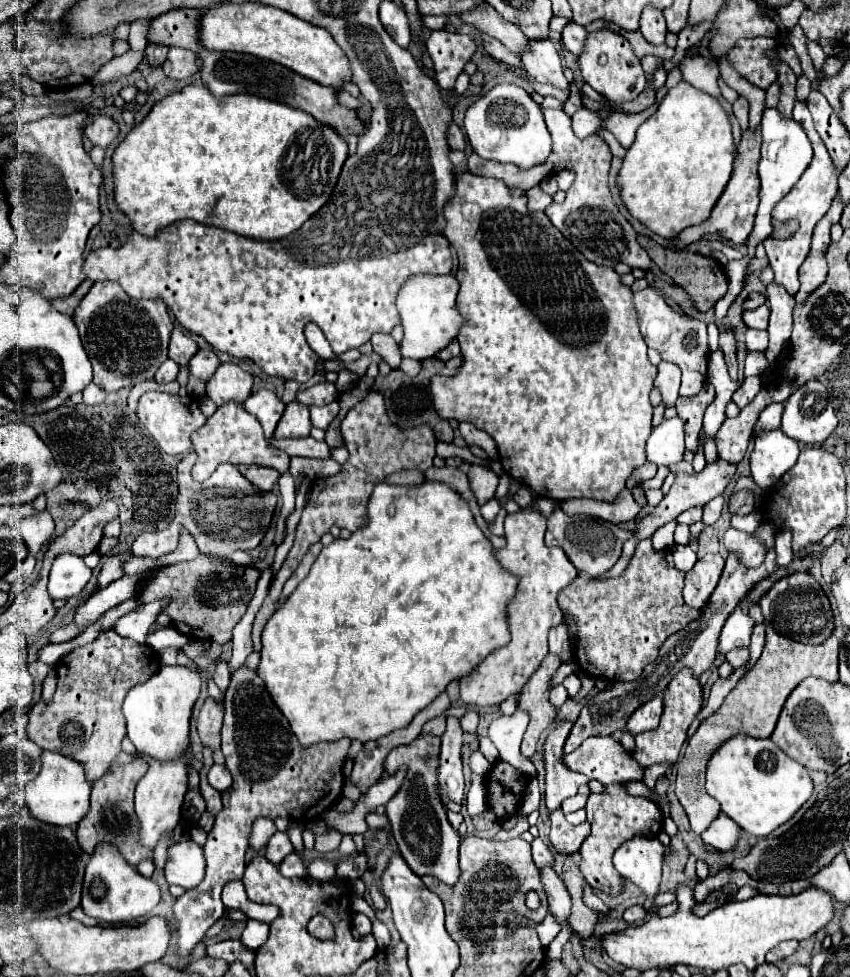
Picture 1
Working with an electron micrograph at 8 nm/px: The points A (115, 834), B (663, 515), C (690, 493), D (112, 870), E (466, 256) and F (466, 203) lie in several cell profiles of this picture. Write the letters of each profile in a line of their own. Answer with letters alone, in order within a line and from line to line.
A
B C
D
E F

